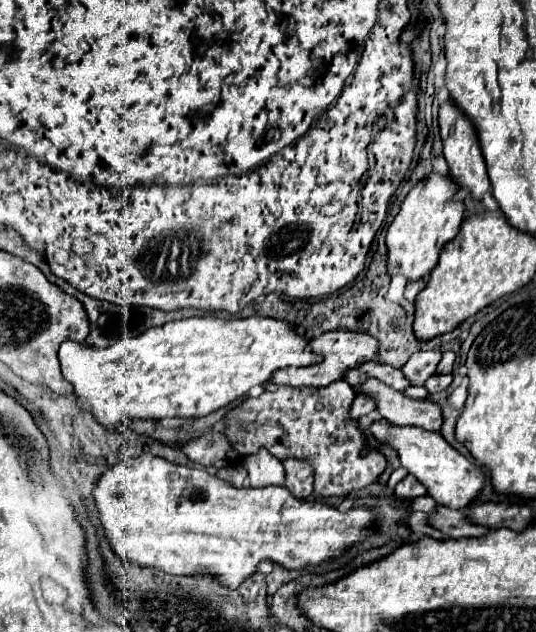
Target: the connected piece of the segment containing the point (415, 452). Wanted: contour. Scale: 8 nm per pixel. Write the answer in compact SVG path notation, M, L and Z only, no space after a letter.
M377 421L369 429L381 443L397 449L401 465L415 475L427 489L429 495L443 507L449 509L465 509L469 507L481 489L485 487L485 473L475 463L469 463L457 449L453 449L441 433L423 433L423 429L395 429L395 425L387 425L387 421Z

